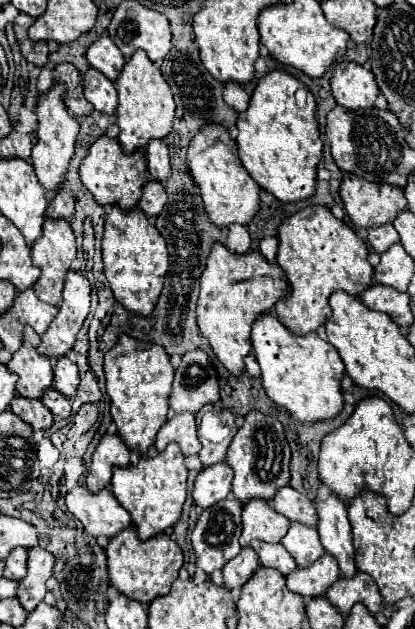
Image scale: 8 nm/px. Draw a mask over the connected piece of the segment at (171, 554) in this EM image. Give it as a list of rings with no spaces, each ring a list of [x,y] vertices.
[[[135,525],[117,533],[117,537],[109,541],[105,553],[107,553],[107,569],[109,569],[111,585],[115,585],[119,593],[125,593],[127,597],[139,603],[149,603],[155,597],[167,595],[171,589],[171,583],[177,579],[177,573],[183,565],[183,553],[169,535],[159,533],[143,541],[137,537]]]

